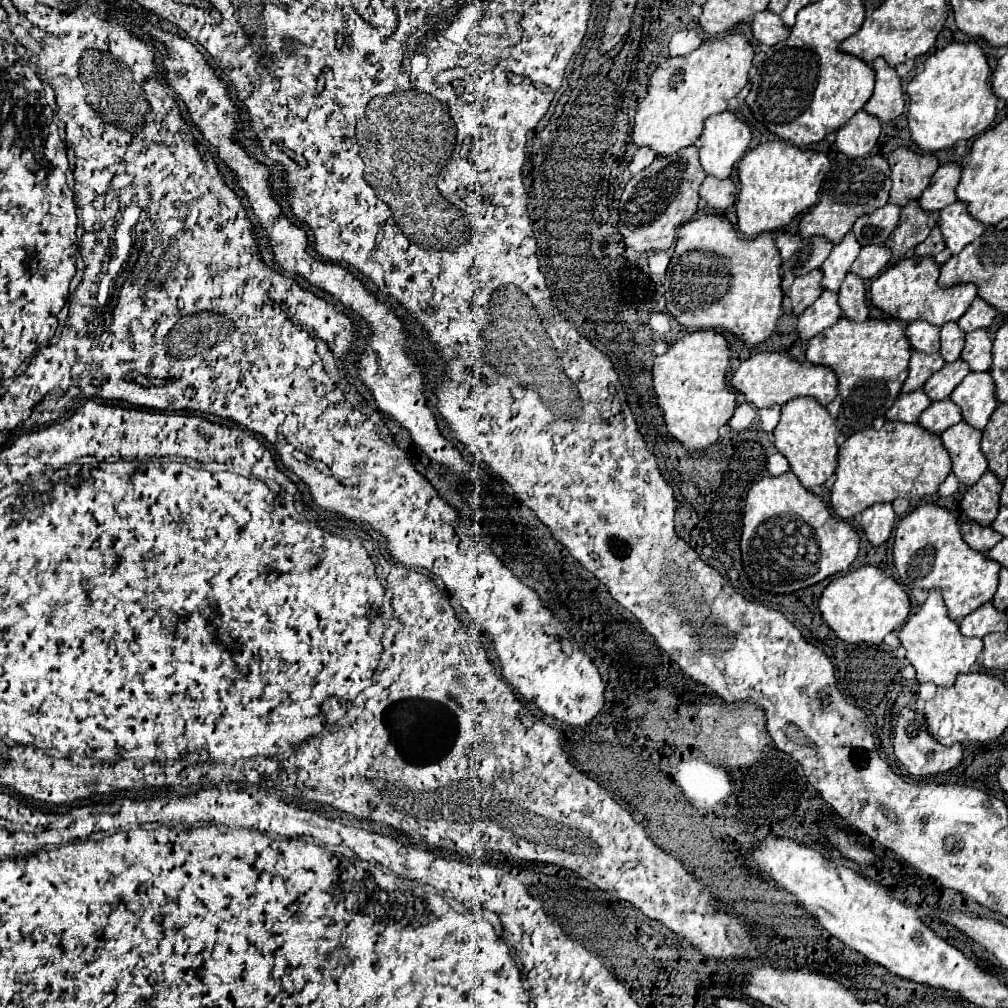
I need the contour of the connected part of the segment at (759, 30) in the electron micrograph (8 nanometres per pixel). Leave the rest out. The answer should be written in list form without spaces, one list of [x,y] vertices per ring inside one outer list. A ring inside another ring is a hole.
[[[770,9],[760,11],[760,13],[754,15],[752,31],[754,31],[754,37],[758,39],[758,43],[766,45],[766,47],[772,47],[774,43],[784,41],[790,35],[790,27],[786,27],[782,23],[780,15],[772,13]]]

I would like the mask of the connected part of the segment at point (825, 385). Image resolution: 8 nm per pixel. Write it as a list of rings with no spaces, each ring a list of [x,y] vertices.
[[[764,351],[750,359],[746,359],[732,377],[732,387],[744,393],[746,401],[754,403],[758,409],[770,407],[770,403],[784,405],[786,401],[802,395],[810,395],[818,399],[822,405],[828,405],[838,395],[838,377],[832,367],[826,365],[812,365],[808,361],[796,361],[786,353]]]

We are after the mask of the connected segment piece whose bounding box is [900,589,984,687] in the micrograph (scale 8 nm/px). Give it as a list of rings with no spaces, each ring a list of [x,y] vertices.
[[[932,589],[924,605],[910,615],[900,631],[900,645],[906,649],[906,659],[916,669],[916,679],[920,683],[932,681],[940,687],[950,687],[958,673],[968,673],[974,663],[978,663],[982,653],[980,637],[964,637],[954,619],[950,619],[948,609],[942,601],[942,591]]]

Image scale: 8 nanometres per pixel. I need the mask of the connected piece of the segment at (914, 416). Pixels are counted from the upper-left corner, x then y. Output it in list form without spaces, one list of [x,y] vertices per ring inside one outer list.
[[[916,389],[910,393],[900,393],[894,401],[894,405],[886,411],[886,419],[890,421],[904,421],[912,423],[918,421],[920,413],[932,403],[932,399],[926,395],[924,389]]]

